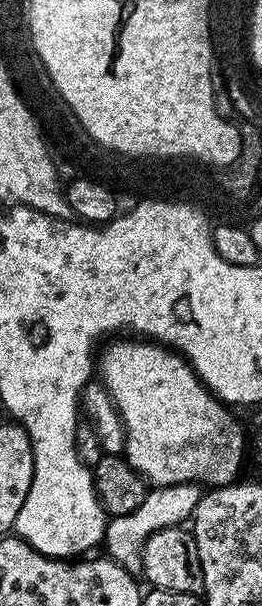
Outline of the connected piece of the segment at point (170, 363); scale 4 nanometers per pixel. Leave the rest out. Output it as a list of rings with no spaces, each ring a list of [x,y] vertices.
[[[117,339],[109,344],[99,353],[99,380],[125,424],[123,456],[129,466],[153,487],[191,483],[201,487],[234,484],[237,461],[245,457],[245,433],[240,423],[229,414],[232,412],[210,393],[206,385],[201,384],[193,366],[181,354],[148,339]]]

